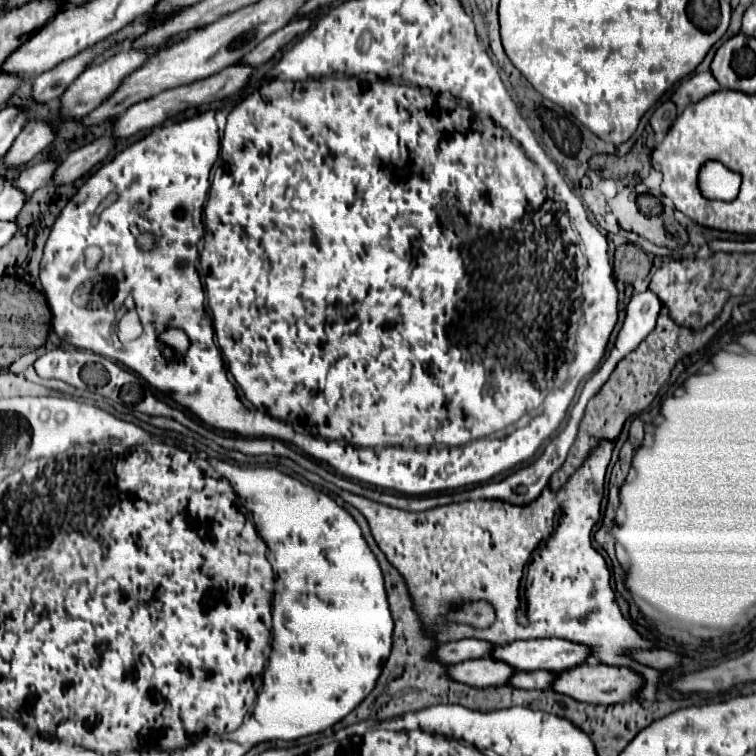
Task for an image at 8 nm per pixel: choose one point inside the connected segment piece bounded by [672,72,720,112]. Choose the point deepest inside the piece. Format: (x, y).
(693, 89)

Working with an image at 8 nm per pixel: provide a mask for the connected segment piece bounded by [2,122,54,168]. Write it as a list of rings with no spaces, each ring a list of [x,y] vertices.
[[[30,122],[22,128],[20,136],[4,154],[2,162],[6,168],[22,168],[36,154],[40,154],[50,142],[54,142],[54,130],[42,122]]]

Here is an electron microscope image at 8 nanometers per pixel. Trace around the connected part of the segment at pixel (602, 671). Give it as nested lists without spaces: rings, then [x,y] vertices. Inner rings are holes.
[[[588,662],[560,672],[556,676],[556,682],[552,682],[552,690],[556,690],[558,694],[566,694],[570,698],[578,698],[578,702],[588,702],[588,704],[618,704],[618,702],[634,700],[640,688],[642,688],[642,678],[630,668],[612,668],[606,664],[592,666]]]

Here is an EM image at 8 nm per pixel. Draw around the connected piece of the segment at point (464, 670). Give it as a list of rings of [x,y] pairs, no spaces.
[[[478,658],[478,660],[466,660],[448,666],[448,676],[454,682],[474,686],[474,688],[488,688],[496,684],[508,684],[510,676],[514,674],[514,668],[506,666],[504,662],[498,662],[494,658]]]

